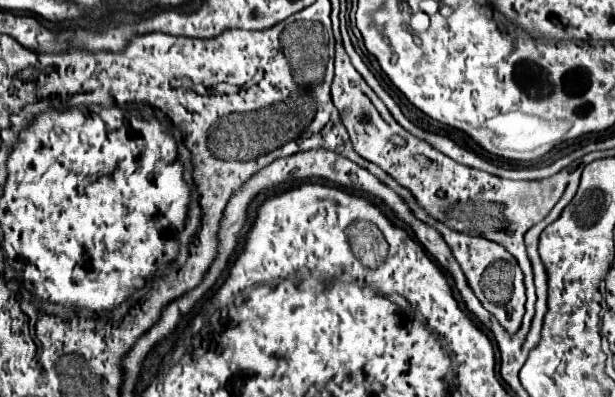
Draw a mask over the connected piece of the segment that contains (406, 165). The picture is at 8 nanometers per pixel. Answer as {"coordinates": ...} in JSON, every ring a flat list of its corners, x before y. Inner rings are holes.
{"coordinates":[[334,76,334,82,332,82,332,100,334,100,334,106,338,108,338,112,340,112,340,116,342,116,342,122,344,122,344,126,346,126,346,130,350,132,350,140,352,140,352,144,354,144,354,150,356,150,356,152,358,152,360,156,364,156,366,160,370,160,370,162,374,162,374,164,378,164,378,166,380,166,382,170,386,170,386,172,388,172,390,176,394,176,394,178,396,178,396,180,398,180,398,182,400,182,402,186,406,186,406,188,408,188,408,190,410,190,410,192,412,192,412,194,416,196,416,200,420,202,420,206,422,206,422,208,424,208,424,210,426,210,426,212,428,212,430,216,434,216,436,220,440,220,440,222,442,222,442,224,446,224,448,228,452,228,452,230,458,230,458,232,464,232,464,234,470,234,470,236,474,236,474,234,478,234,478,236,482,236,482,238,488,238,488,240,494,240,494,242,498,242,498,244,502,244,502,246,504,246,504,248,506,248,506,250,508,250,510,254,514,254,514,258,516,258,516,256,518,256,518,258,522,258,522,256,528,256,528,254,526,254,526,246,524,246,524,234,526,234,526,232,528,232,528,230,530,230,532,226,536,226,534,224,538,224,538,222,542,222,540,220,542,220,542,218,544,218,544,216,546,216,548,212,552,212,552,208,556,208,556,210,560,212,560,210,563,210,566,207,564,206,564,204,566,204,566,202,568,202,570,198,573,198,575,196,580,183,580,178,578,178,578,168,576,168,576,170,573,170,570,173,569,182,568,182,568,168,564,168,562,172,558,172,558,174,554,174,554,176,550,176,550,178,544,178,544,180,532,180,532,182,516,182,516,180,506,180,506,178,498,178,498,176,492,176,492,174,488,174,488,172,482,172,482,170,474,170,474,168,468,168,468,166,462,166,462,164,458,164,458,162,454,162,452,158,448,158,448,156,444,156,442,152,438,152,438,150,434,150,434,148,432,148,432,146,430,146,428,142,422,142,422,140,418,140,416,136,412,136,412,134,408,134,408,132,406,132,406,130,404,130,404,128,402,128,402,126,400,126,400,124,398,124,398,122,396,122,396,120,392,118,392,114,390,114,390,112,386,110,386,106,384,106,384,104,380,104,380,100,376,98,376,94,374,94,374,92,370,92,370,90,366,92,366,90,364,90,364,86,366,86,366,82,362,80,362,76],[566,184,570,184,570,186,572,186,574,190,572,190,572,192,566,192,566,196,564,196,564,193,562,195,562,192,564,192,564,188,566,188]]}

